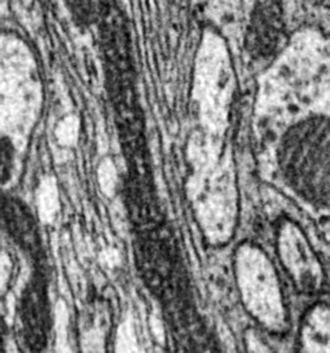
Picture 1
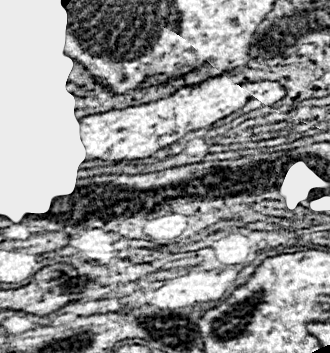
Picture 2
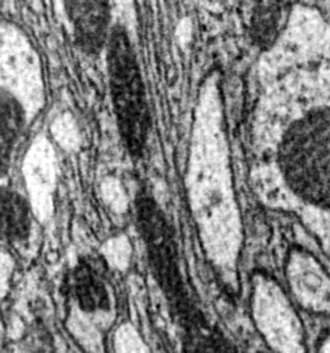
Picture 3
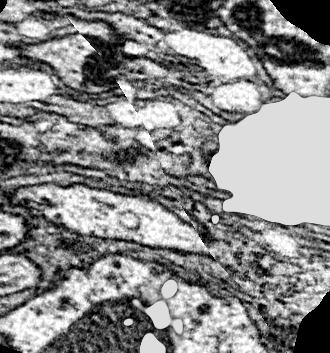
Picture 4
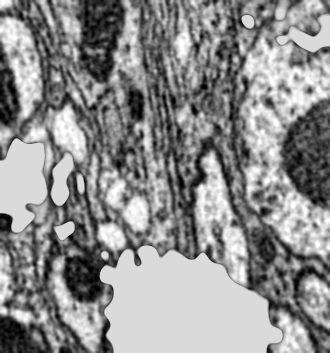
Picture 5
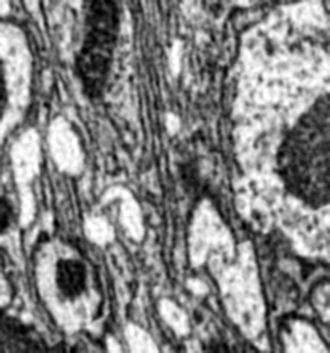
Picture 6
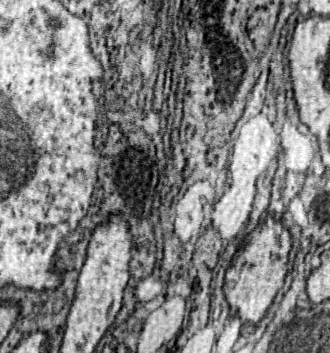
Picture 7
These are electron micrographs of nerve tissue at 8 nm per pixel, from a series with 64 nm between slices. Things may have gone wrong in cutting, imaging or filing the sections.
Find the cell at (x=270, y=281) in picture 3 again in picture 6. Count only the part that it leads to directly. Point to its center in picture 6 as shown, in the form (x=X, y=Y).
(x=305, y=352)

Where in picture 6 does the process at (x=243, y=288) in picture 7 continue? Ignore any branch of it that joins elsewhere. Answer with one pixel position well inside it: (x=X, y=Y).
(x=67, y=283)

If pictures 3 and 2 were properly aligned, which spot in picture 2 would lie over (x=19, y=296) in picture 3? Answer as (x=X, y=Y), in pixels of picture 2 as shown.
(x=94, y=350)

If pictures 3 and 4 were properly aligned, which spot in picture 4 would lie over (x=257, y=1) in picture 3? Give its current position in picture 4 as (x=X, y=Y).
(x=281, y=323)

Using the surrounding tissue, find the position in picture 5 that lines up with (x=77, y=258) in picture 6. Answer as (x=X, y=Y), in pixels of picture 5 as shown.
(x=85, y=254)

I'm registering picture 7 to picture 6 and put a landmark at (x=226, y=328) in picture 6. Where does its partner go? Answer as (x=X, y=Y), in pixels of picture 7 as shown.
(x=111, y=332)

